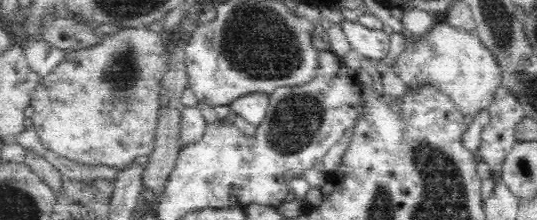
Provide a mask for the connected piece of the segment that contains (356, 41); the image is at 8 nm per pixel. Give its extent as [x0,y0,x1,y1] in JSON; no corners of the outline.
[338,19,389,60]

